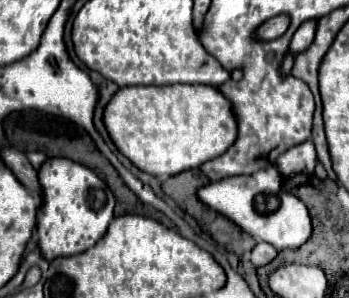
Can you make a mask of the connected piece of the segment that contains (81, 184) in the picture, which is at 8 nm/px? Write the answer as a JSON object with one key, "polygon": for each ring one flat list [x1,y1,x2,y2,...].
{"polygon":[[48,158,38,170,42,204,36,220,36,236,42,258,74,256,92,248,104,234,114,212,114,194,86,166,70,158]]}

